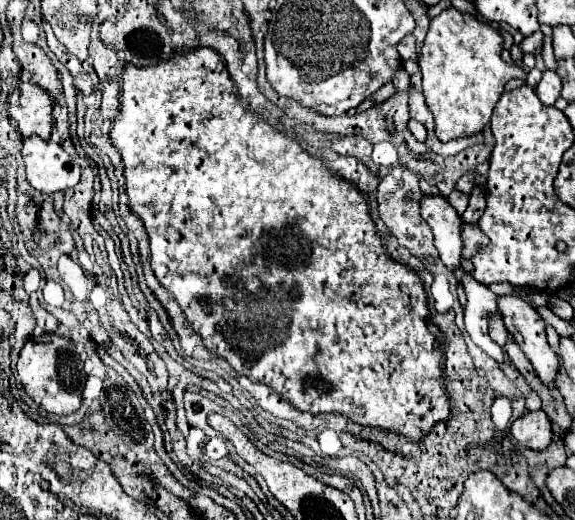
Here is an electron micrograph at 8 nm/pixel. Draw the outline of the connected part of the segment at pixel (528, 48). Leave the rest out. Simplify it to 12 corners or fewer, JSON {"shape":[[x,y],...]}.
{"shape":[[535,32],[519,48],[523,54],[541,54],[543,34]]}

